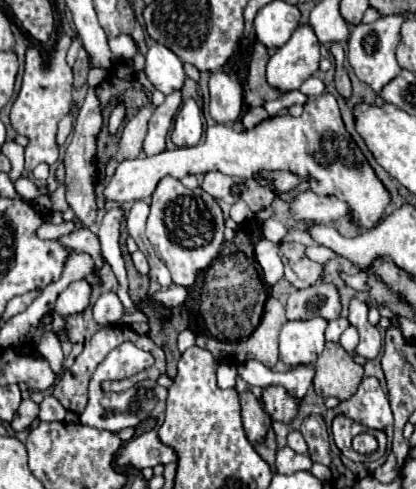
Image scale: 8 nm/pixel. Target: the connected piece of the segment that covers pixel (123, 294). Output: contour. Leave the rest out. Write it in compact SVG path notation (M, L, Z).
M114 207L110 211L106 211L100 229L98 229L98 241L100 241L100 251L104 261L112 267L116 279L118 279L118 297L122 301L122 305L128 311L136 311L134 303L130 301L128 295L128 279L126 279L126 269L124 269L124 259L120 253L120 221L124 217L124 209Z

